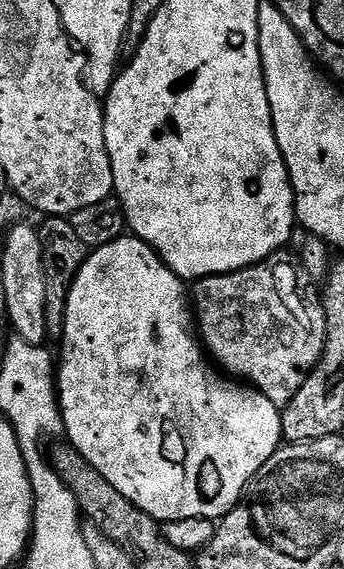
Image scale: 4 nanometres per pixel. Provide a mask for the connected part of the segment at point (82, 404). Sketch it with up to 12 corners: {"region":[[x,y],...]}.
{"region":[[130,233],[67,293],[66,442],[160,524],[284,442]]}

